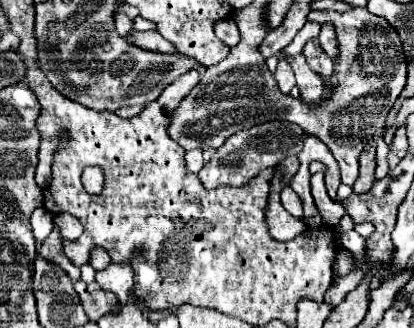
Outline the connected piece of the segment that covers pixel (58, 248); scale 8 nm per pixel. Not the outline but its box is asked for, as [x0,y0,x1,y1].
[39,227,81,281]

